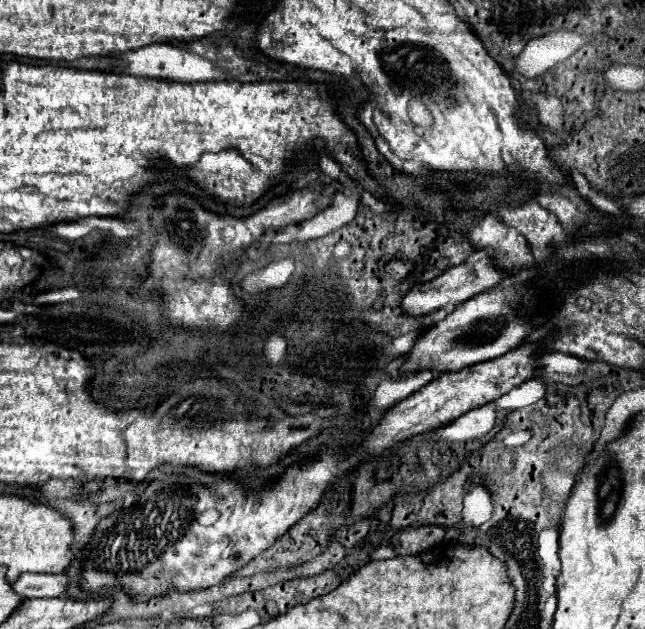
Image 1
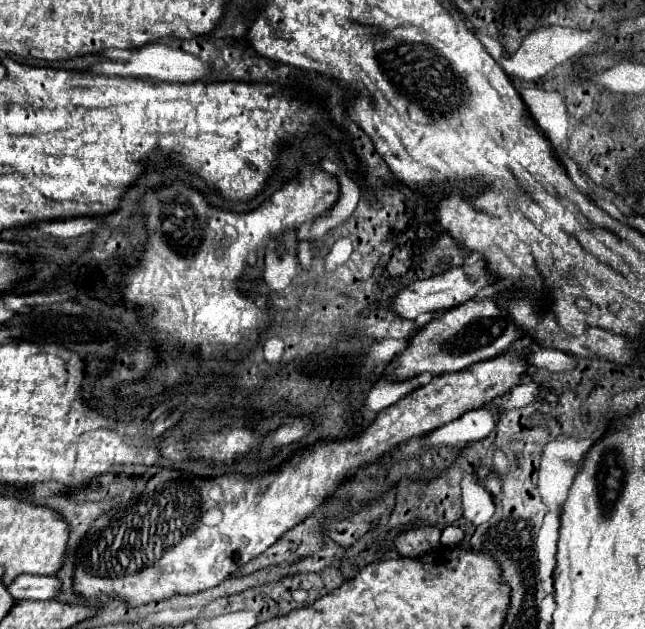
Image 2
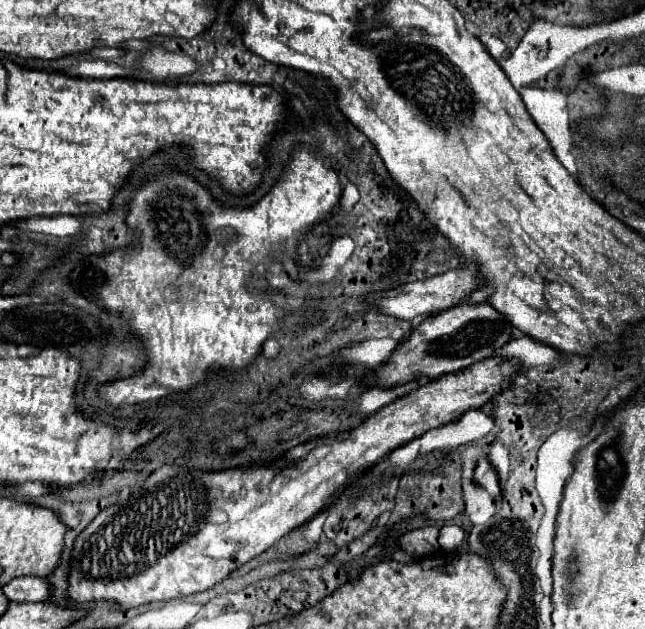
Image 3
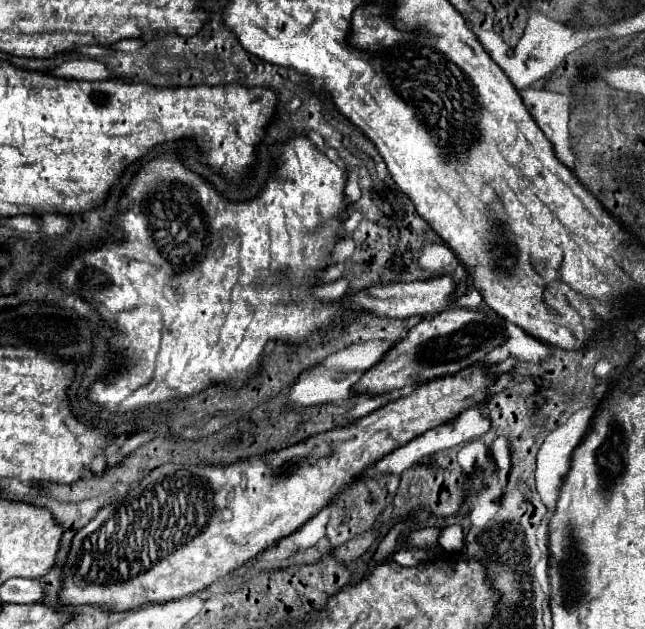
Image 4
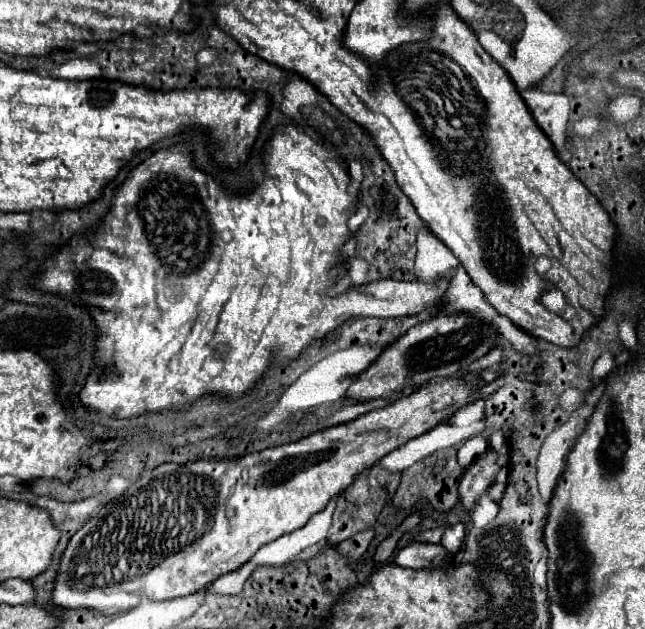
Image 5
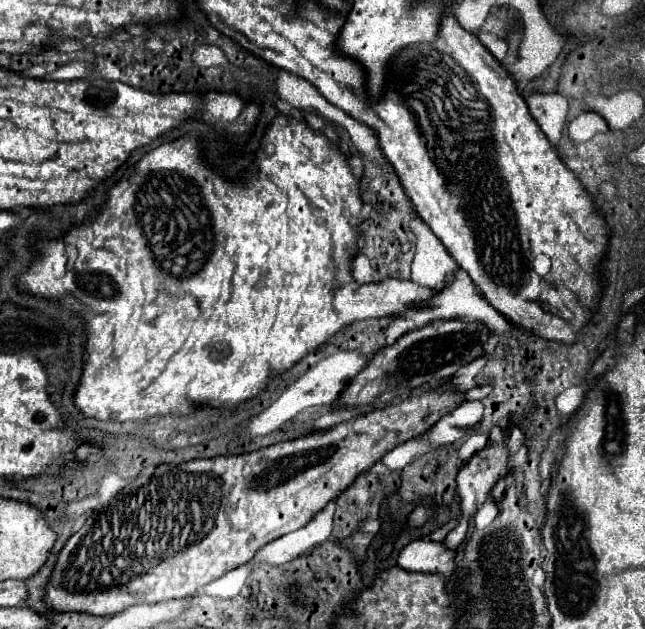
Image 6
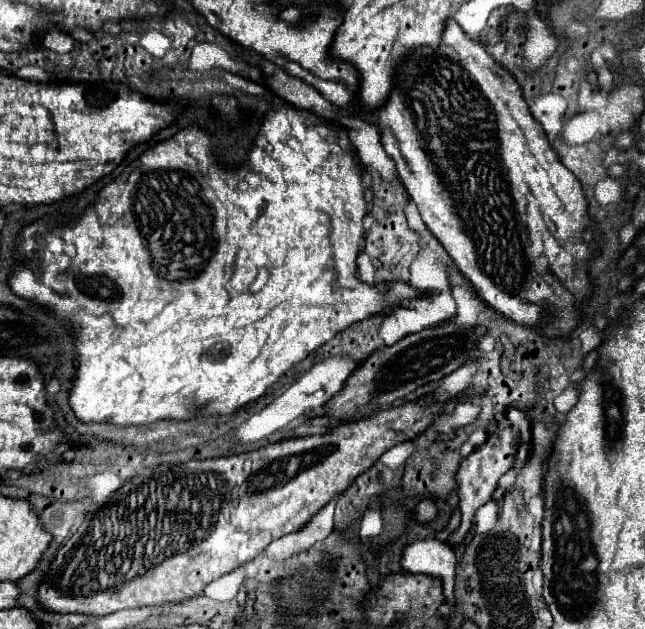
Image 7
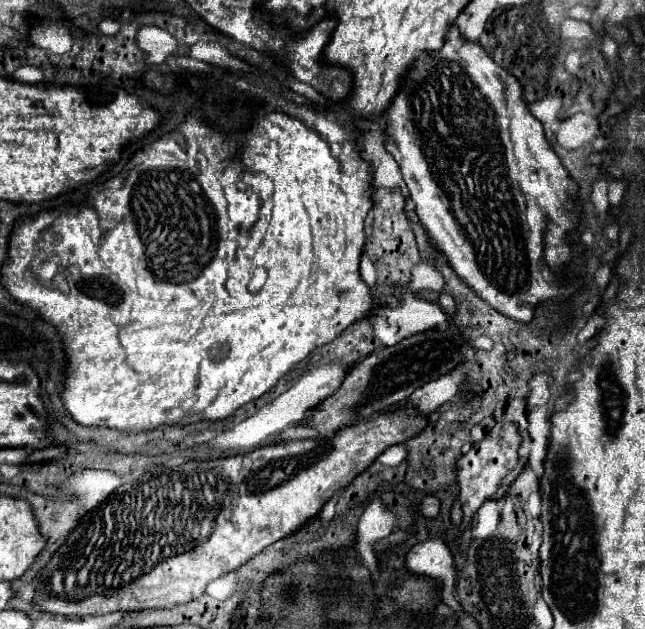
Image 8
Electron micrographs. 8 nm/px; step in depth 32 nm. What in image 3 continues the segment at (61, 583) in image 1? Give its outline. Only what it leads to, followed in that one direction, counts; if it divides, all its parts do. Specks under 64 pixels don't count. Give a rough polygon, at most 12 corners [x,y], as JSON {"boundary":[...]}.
{"boundary":[[18,576],[4,586],[10,602],[44,602],[52,584]]}

